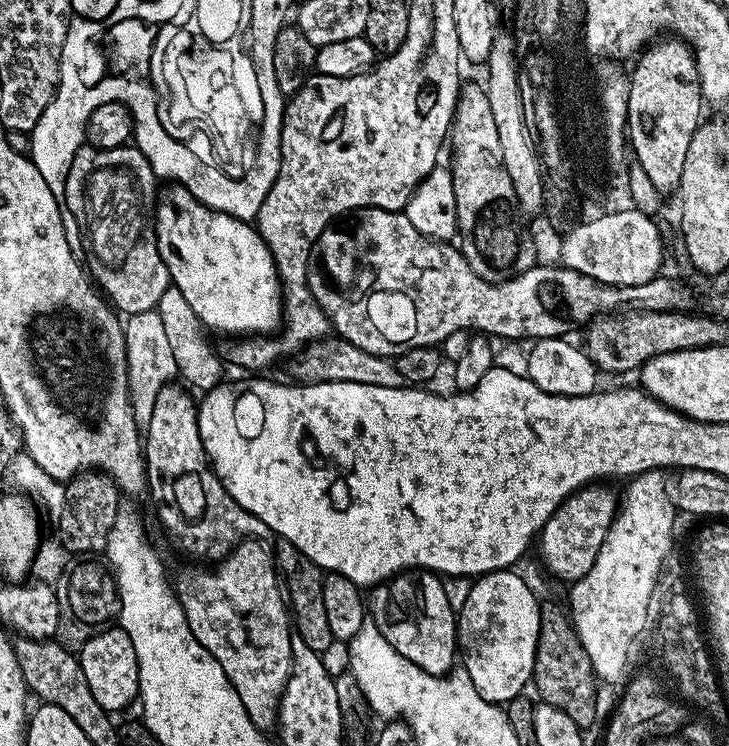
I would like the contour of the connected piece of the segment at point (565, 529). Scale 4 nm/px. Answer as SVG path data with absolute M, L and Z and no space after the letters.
M593 482L587 488L579 488L573 496L567 496L562 502L562 506L546 522L546 526L540 529L538 537L538 548L540 544L540 556L544 559L544 564L560 580L575 582L582 579L590 570L594 558L598 558L598 550L608 533L608 527L612 525L612 520L618 511L618 496L600 482Z

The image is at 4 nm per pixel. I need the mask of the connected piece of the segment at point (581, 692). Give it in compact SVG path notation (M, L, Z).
M544 602L540 605L540 637L534 658L532 684L543 703L562 710L581 730L588 730L595 722L598 680L569 613L565 609L563 612L556 604Z

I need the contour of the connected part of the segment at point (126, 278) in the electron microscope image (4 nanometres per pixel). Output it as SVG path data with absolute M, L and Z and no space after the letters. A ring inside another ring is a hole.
M135 146L80 148L78 154L74 154L74 162L70 162L70 174L66 178L66 194L62 204L74 214L81 228L85 250L88 252L87 271L113 309L128 316L153 311L157 307L156 303L170 292L166 262L162 262L162 254L158 254L156 241L156 184L158 177L154 174L152 164Z

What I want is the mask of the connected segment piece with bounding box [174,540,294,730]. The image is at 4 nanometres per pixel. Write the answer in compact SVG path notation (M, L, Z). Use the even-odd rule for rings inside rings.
M242 540L223 560L213 563L211 566L204 566L208 568L184 568L177 576L174 576L176 598L180 601L182 610L186 614L194 638L198 638L198 642L202 642L202 646L206 646L206 650L210 650L210 654L214 654L214 658L218 658L218 666L222 666L222 670L226 670L226 678L232 683L234 690L238 690L238 698L242 698L242 706L246 706L246 714L250 714L250 722L254 722L254 726L261 730L277 727L280 696L288 684L289 676L292 675L292 650L294 647L294 625L290 619L285 593L278 583L276 561L273 553L269 549L267 552L263 548L264 546L259 540Z

